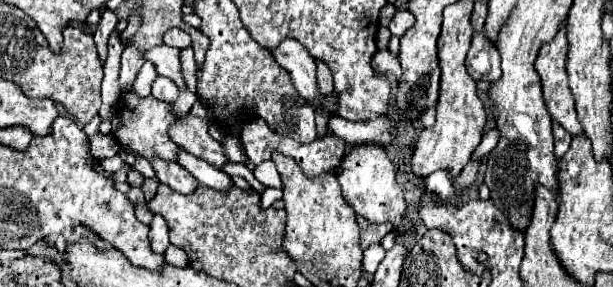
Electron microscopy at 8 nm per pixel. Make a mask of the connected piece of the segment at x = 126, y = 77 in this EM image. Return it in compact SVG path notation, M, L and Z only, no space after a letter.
M129 45L125 47L123 55L121 55L121 75L119 75L119 83L121 83L121 89L123 93L129 91L133 87L133 81L141 69L141 65L145 63L145 57L143 57L143 49L135 47L135 45Z

